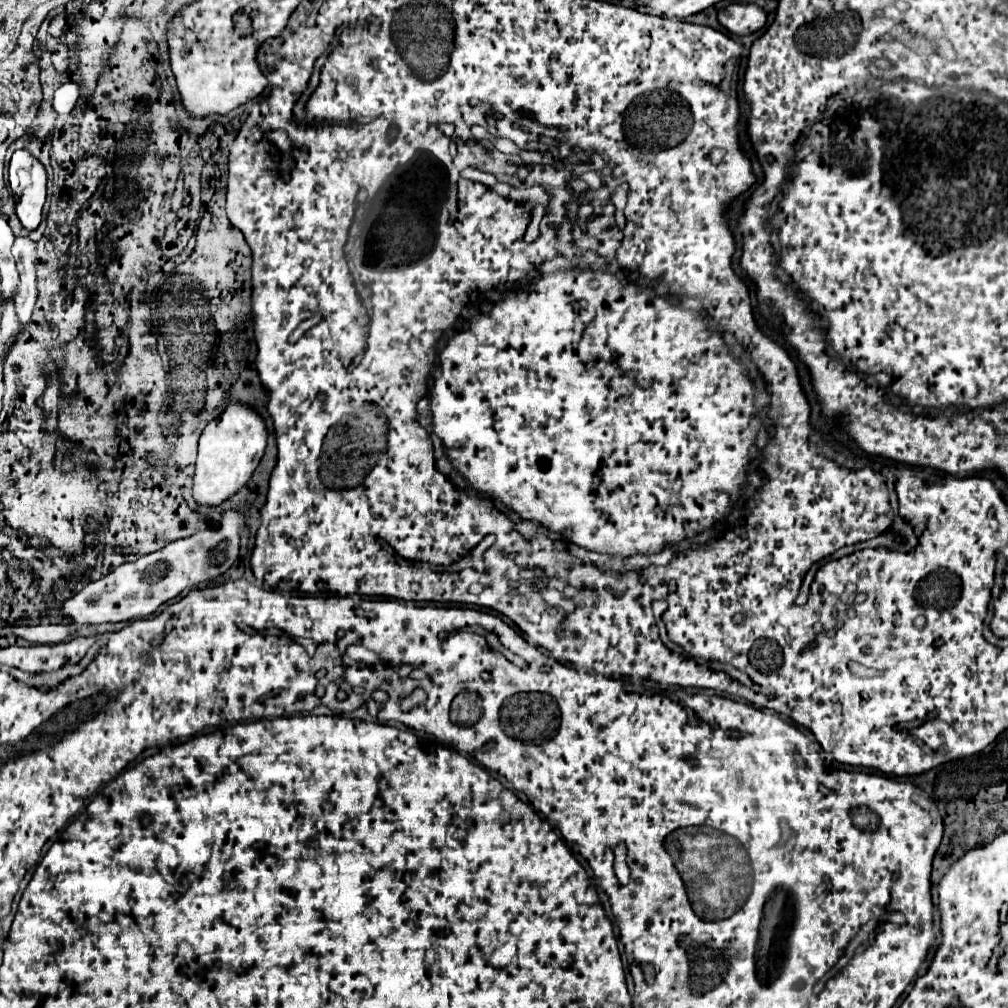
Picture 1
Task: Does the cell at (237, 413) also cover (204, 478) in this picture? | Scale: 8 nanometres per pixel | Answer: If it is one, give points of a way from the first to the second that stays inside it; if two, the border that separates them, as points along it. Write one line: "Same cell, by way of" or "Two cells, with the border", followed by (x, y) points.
Same cell, by way of (223, 447)

